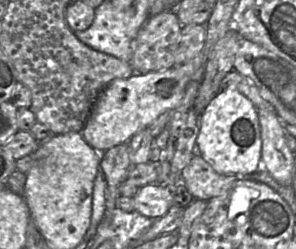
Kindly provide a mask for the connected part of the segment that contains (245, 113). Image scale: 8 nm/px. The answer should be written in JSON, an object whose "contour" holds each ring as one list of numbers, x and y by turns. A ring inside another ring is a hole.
{"contour":[[235,88,219,90,200,114,196,147,202,158,218,173,251,176,262,167,257,108]]}

